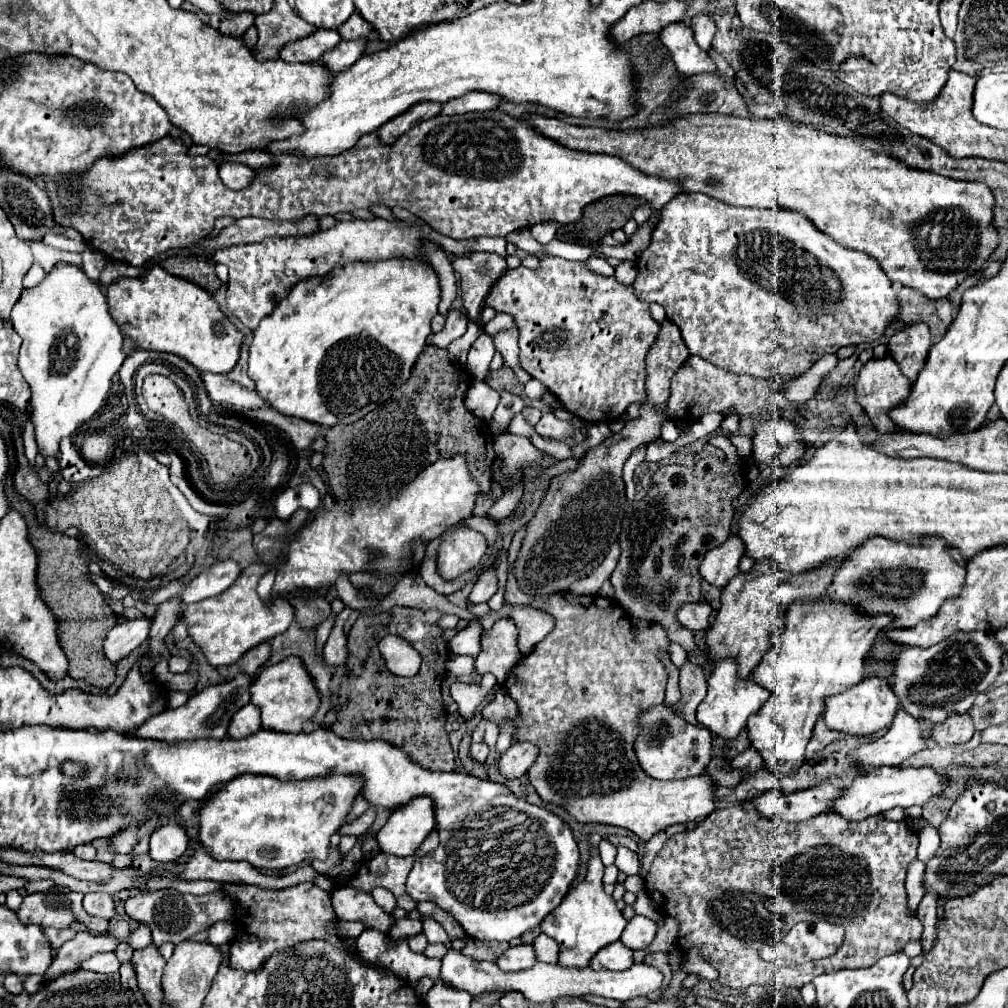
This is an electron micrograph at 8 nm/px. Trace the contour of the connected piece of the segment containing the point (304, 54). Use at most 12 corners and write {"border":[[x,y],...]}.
{"border":[[335,30],[285,44],[285,62],[317,62],[341,36]]}

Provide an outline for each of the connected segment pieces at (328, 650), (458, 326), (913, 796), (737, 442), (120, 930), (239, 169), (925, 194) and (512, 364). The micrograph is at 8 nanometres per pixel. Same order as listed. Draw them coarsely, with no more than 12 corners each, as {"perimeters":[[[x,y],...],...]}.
{"perimeters":[[[344,606],[323,650],[327,666],[347,662],[347,638],[343,626],[350,613]],[[449,310],[445,328],[431,344],[447,348],[467,330],[467,316]],[[933,768],[857,772],[829,806],[861,822],[923,806],[947,780]],[[741,434],[729,436],[739,456],[751,454],[751,438]],[[113,920],[109,934],[125,940],[129,924],[125,920]],[[225,162],[219,168],[223,184],[241,190],[251,184],[255,170]],[[529,116],[731,206],[801,212],[947,298],[993,192],[791,120]],[[501,330],[493,336],[505,366],[517,374],[519,384],[531,376],[517,366],[517,330]]]}

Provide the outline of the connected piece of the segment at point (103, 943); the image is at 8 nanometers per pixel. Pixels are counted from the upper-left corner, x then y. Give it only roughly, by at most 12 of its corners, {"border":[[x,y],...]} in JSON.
{"border":[[79,932],[65,942],[51,968],[45,972],[57,978],[97,950],[115,952],[119,940],[113,936],[91,936]]}

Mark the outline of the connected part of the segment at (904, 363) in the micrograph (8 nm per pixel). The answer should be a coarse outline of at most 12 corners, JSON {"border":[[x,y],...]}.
{"border":[[913,324],[889,340],[889,356],[915,382],[931,348],[929,326]]}

